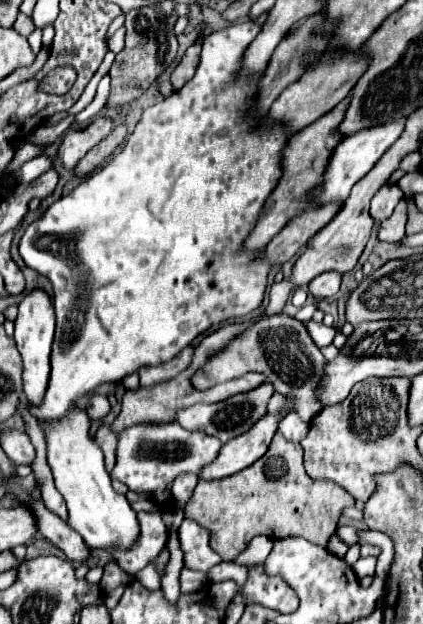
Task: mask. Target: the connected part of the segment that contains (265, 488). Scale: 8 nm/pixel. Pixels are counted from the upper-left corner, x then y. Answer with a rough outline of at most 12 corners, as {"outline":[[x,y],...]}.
{"outline":[[302,445],[198,481],[184,509],[234,561],[256,535],[326,547],[354,499]]}

